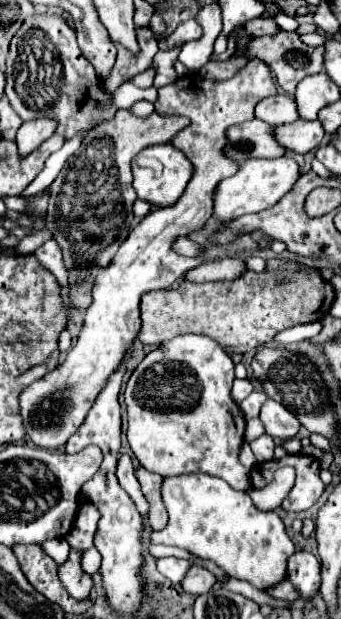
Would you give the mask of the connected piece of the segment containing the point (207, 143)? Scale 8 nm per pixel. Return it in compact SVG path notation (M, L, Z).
M259 58L249 60L245 68L225 82L213 82L199 74L187 74L159 90L159 98L155 100L155 110L159 114L179 114L191 120L191 124L181 130L171 144L189 158L193 164L193 176L181 198L173 206L163 206L149 212L123 240L109 266L101 268L91 288L93 302L85 310L77 344L69 350L65 362L45 374L41 380L23 388L19 396L19 408L27 438L35 446L57 450L65 446L69 436L83 424L93 400L97 400L101 388L105 388L105 380L109 380L109 376L121 366L121 360L129 358L133 340L141 328L141 296L151 290L171 288L185 270L197 268L203 263L202 257L185 258L177 254L173 250L173 242L179 236L195 232L195 228L203 228L213 214L215 186L223 178L235 174L239 168L239 162L225 158L221 152L225 146L225 130L231 124L253 120L255 104L273 94L277 94L273 72Z

